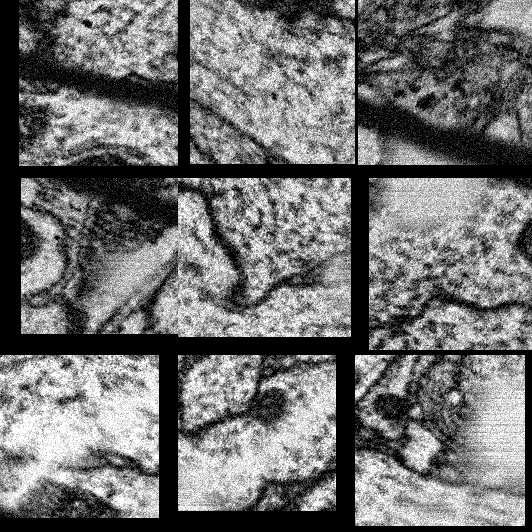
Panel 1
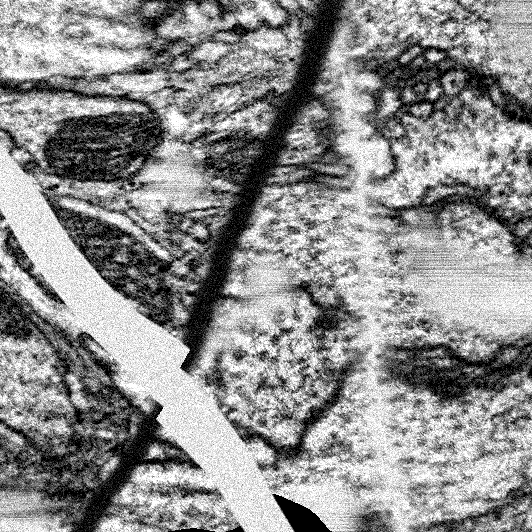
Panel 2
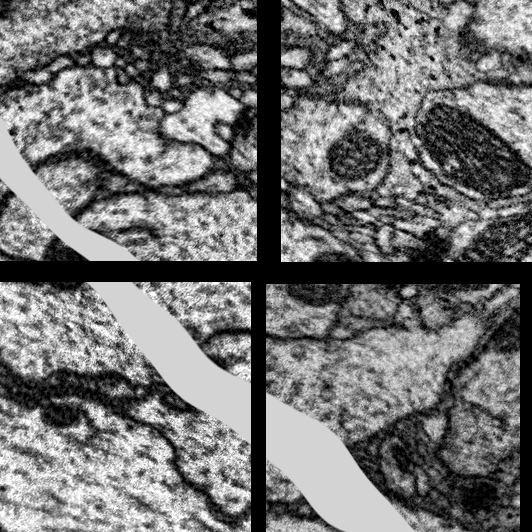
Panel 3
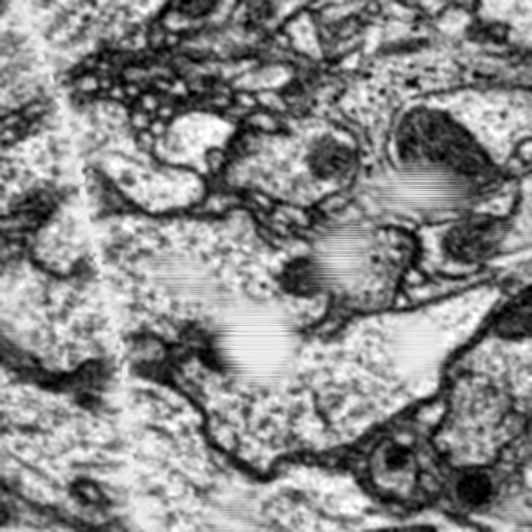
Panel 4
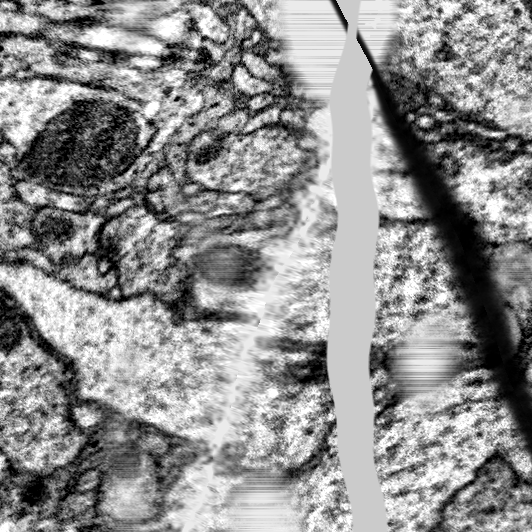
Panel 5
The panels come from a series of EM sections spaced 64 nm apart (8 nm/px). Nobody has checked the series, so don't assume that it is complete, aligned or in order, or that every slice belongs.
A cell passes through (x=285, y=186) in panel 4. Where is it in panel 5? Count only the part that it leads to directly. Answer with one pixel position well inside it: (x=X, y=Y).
(x=250, y=163)

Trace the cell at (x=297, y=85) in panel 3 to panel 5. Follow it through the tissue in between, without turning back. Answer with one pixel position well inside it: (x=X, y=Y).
(x=259, y=102)

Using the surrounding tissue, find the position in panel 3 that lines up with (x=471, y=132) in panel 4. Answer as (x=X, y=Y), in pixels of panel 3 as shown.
(x=495, y=131)

